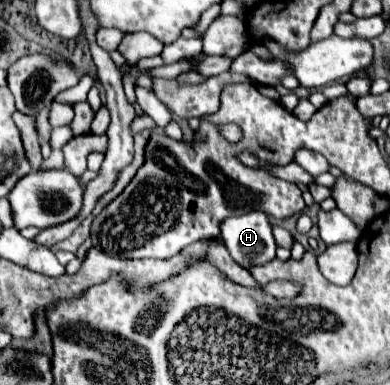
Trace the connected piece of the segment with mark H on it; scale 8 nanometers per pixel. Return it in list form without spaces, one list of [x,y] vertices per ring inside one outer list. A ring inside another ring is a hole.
[[[259,210],[225,220],[221,224],[221,238],[225,240],[231,258],[243,268],[265,264],[275,258],[275,238],[269,218]]]

